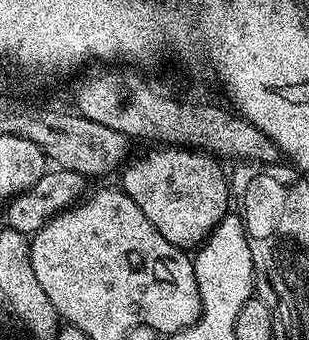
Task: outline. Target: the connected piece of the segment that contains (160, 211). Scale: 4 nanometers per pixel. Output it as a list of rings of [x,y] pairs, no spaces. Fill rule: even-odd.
[[[173,145],[153,149],[157,150],[140,158],[132,157],[122,167],[121,189],[145,212],[149,224],[153,224],[169,244],[186,251],[198,248],[229,212],[227,201],[232,201],[233,195],[228,175],[219,167],[222,166],[220,159],[210,154]]]

